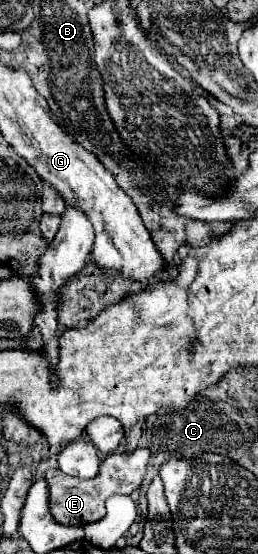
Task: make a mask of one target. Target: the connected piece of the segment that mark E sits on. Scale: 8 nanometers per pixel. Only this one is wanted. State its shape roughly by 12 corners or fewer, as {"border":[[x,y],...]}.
{"border":[[148,449],[111,454],[98,477],[46,471],[50,511],[62,525],[88,525],[110,495],[134,493]]}

